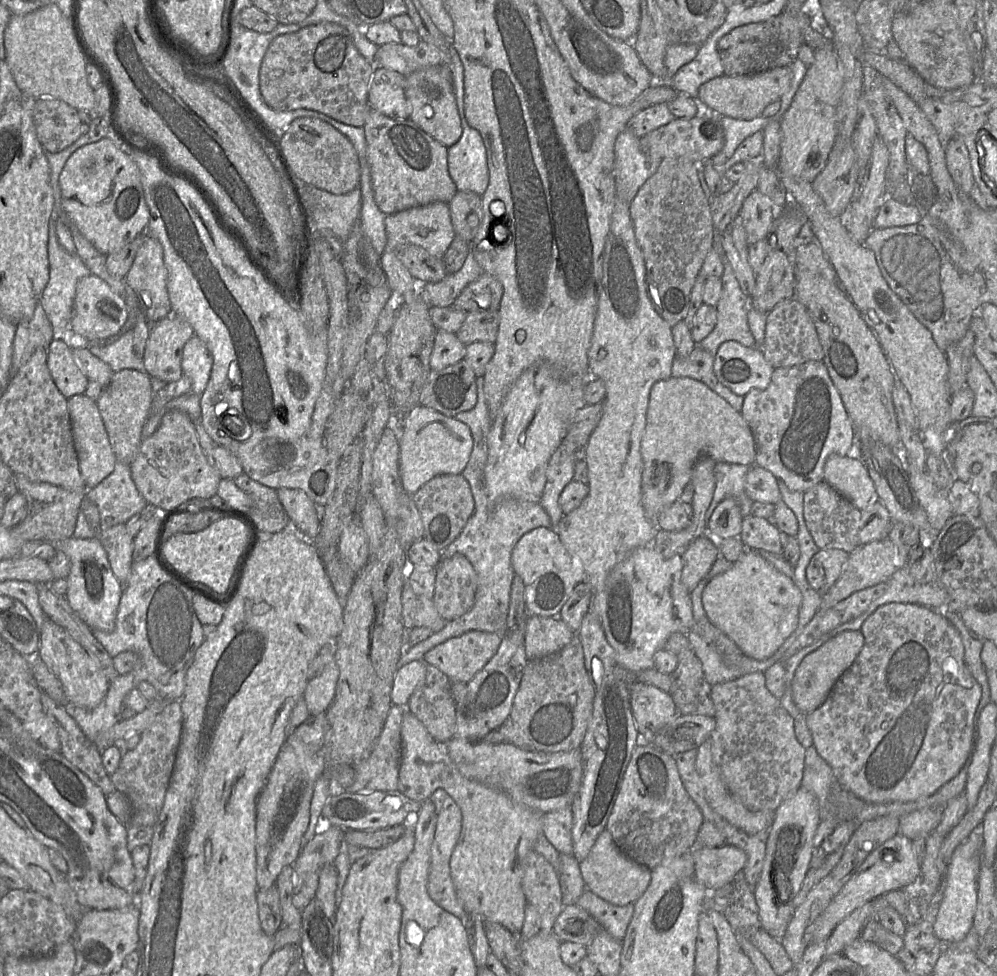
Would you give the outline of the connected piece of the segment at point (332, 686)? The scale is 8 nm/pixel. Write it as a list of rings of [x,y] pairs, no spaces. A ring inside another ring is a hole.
[[[333,659],[326,664],[321,674],[308,682],[303,697],[309,715],[316,715],[327,711],[335,697],[338,677],[338,665],[336,660]]]

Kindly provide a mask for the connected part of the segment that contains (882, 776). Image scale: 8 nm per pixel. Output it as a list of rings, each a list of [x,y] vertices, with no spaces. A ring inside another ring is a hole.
[[[888,603],[877,608],[860,629],[864,644],[852,665],[839,677],[825,702],[806,715],[813,746],[832,768],[839,783],[857,797],[871,803],[917,801],[934,794],[953,779],[965,765],[975,738],[974,714],[981,698],[981,687],[964,661],[964,647],[956,627],[942,614],[915,603]]]

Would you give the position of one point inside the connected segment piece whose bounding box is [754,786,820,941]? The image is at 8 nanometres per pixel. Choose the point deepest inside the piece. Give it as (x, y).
(789, 847)

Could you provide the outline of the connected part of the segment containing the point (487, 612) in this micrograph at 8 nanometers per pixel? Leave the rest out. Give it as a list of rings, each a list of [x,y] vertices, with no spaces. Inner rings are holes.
[[[483,376],[477,378],[476,384],[477,402],[475,406],[455,416],[455,419],[470,428],[473,438],[470,458],[461,475],[470,485],[475,508],[462,532],[443,553],[444,556],[448,557],[461,554],[474,567],[478,576],[475,602],[468,612],[452,621],[448,621],[441,631],[413,646],[405,646],[397,662],[397,669],[412,661],[422,660],[424,655],[435,646],[469,631],[476,630],[504,635],[508,631],[510,593],[515,576],[511,563],[513,548],[528,532],[538,527],[553,528],[549,515],[539,503],[515,499],[493,502],[488,497],[484,482],[484,468],[488,456],[488,434],[491,427],[491,416],[484,393]]]

